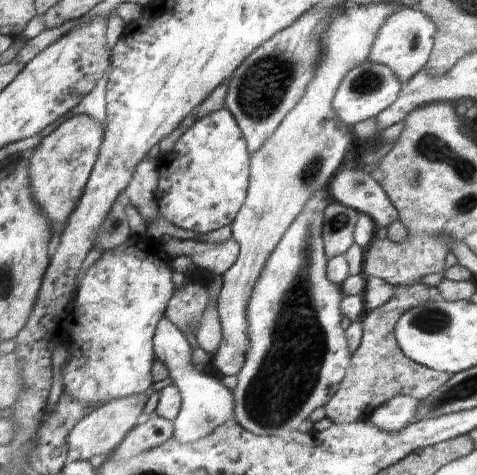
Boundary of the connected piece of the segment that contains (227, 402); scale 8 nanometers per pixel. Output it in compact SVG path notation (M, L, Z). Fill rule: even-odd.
M166 316L158 328L155 338L157 357L167 363L170 368L170 378L173 384L178 386L184 398L184 405L180 417L175 421L174 438L182 443L192 443L212 436L218 428L224 426L228 420L236 417L236 398L234 391L228 389L216 376L207 374L196 368L194 361L194 348L186 334L180 330L178 324L174 324Z

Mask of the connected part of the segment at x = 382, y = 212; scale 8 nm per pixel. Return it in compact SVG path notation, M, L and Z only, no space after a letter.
M344 168L330 184L334 201L366 214L377 228L398 222L398 212L367 169Z

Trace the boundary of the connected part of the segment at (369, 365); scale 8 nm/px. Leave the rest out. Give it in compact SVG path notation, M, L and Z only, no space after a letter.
M422 282L414 286L394 286L394 296L384 306L366 313L361 319L363 337L354 352L347 369L345 379L342 380L338 391L330 398L325 405L325 417L332 423L354 423L360 420L370 419L373 412L388 400L397 395L414 397L416 400L424 400L442 384L450 381L451 375L446 372L436 371L427 368L425 365L417 364L409 360L402 353L397 344L397 337L394 336L394 328L404 312L410 308L416 308L427 301L440 299L440 293L434 286L427 286Z

